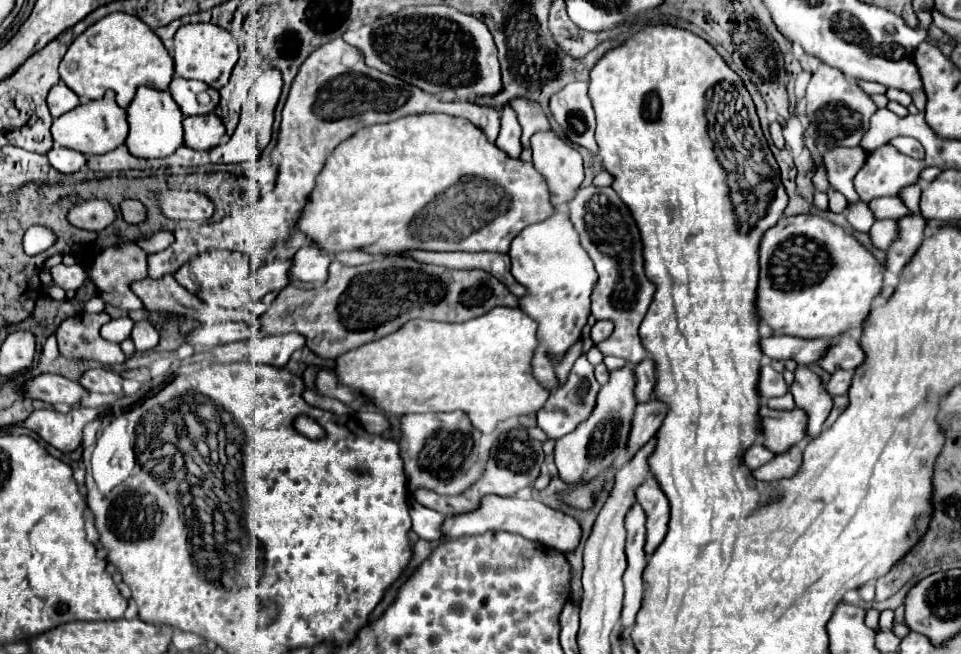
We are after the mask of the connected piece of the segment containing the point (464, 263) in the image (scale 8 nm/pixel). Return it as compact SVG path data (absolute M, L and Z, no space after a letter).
M407 252L415 260L427 262L427 264L441 264L447 268L479 268L489 274L493 274L499 282L503 282L511 294L523 296L525 288L515 282L515 278L509 272L509 256L491 252Z

